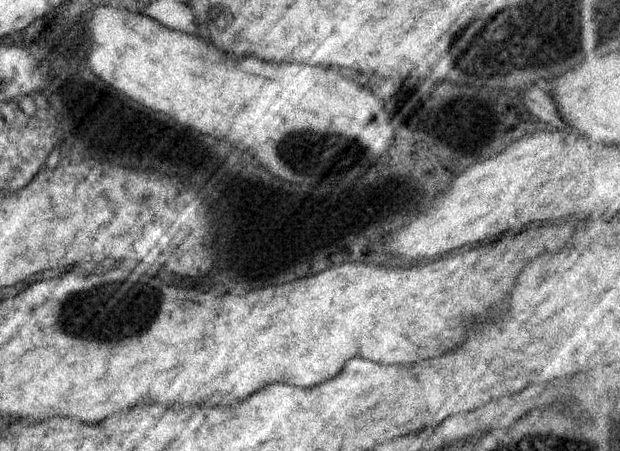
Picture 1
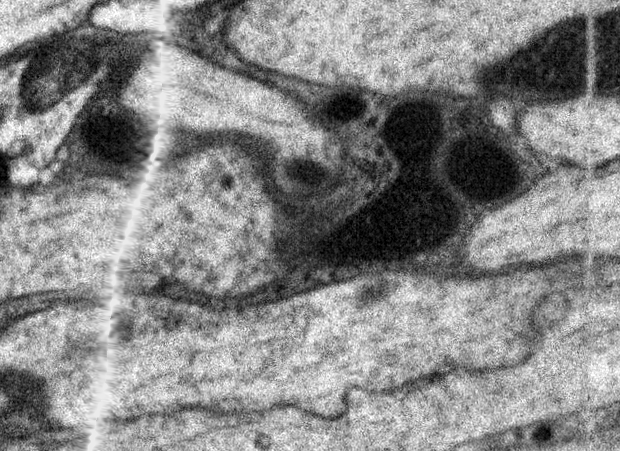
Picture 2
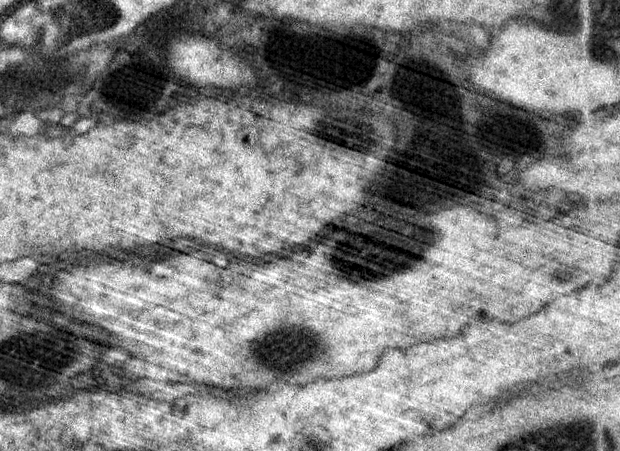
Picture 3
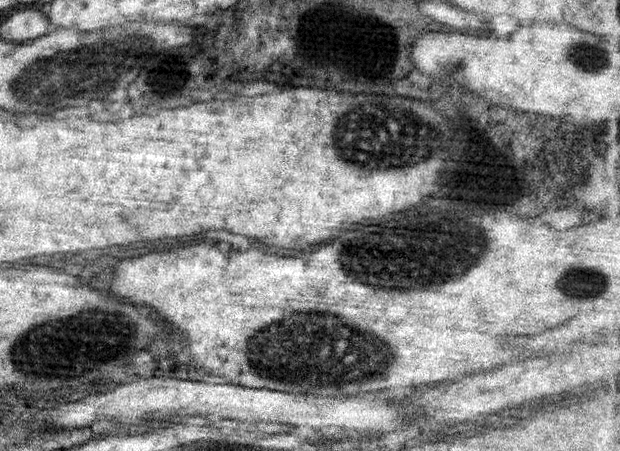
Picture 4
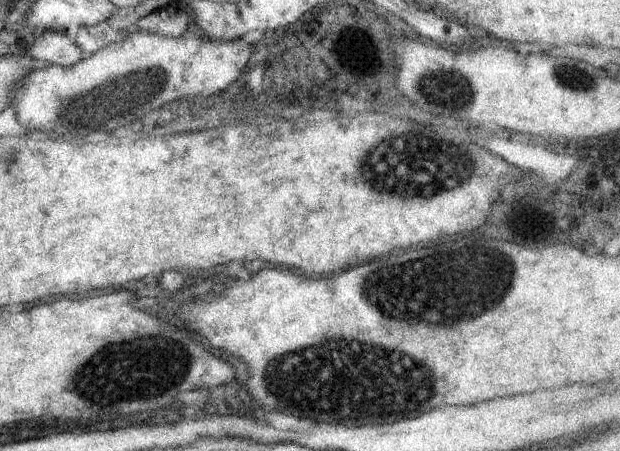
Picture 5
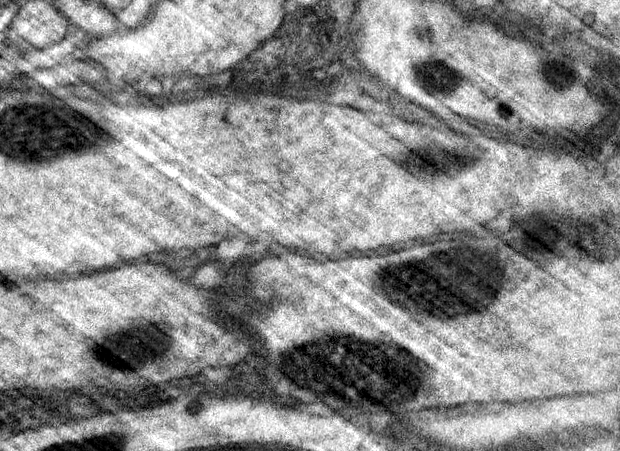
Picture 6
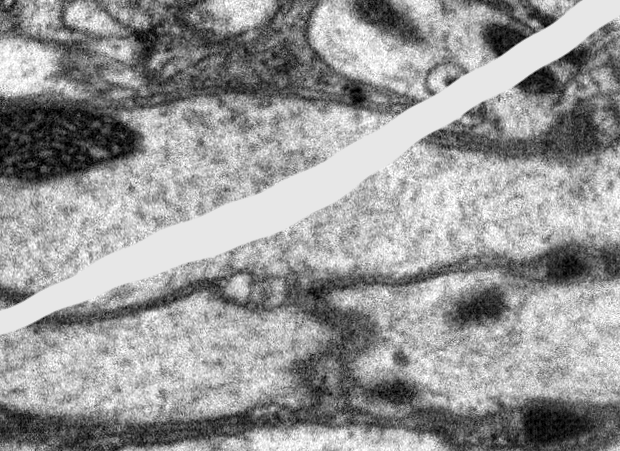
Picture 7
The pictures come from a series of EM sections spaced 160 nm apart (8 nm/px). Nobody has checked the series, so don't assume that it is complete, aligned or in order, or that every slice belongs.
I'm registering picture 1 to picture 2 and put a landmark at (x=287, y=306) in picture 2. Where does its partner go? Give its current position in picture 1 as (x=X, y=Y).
(x=297, y=282)

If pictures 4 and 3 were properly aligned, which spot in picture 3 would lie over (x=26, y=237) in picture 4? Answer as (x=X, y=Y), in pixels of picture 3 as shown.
(x=7, y=248)

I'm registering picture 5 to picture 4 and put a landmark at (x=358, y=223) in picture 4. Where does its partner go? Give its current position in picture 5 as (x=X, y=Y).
(x=377, y=254)

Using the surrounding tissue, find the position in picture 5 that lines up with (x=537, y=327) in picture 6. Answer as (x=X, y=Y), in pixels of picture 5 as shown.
(x=546, y=324)

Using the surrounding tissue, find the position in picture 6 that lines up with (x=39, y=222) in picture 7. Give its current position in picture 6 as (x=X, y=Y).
(x=48, y=212)

